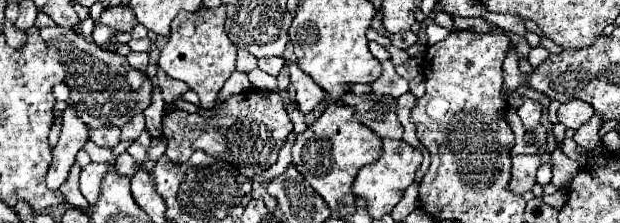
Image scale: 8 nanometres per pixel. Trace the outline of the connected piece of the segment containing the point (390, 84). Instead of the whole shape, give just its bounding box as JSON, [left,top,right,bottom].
[372,61,408,99]

